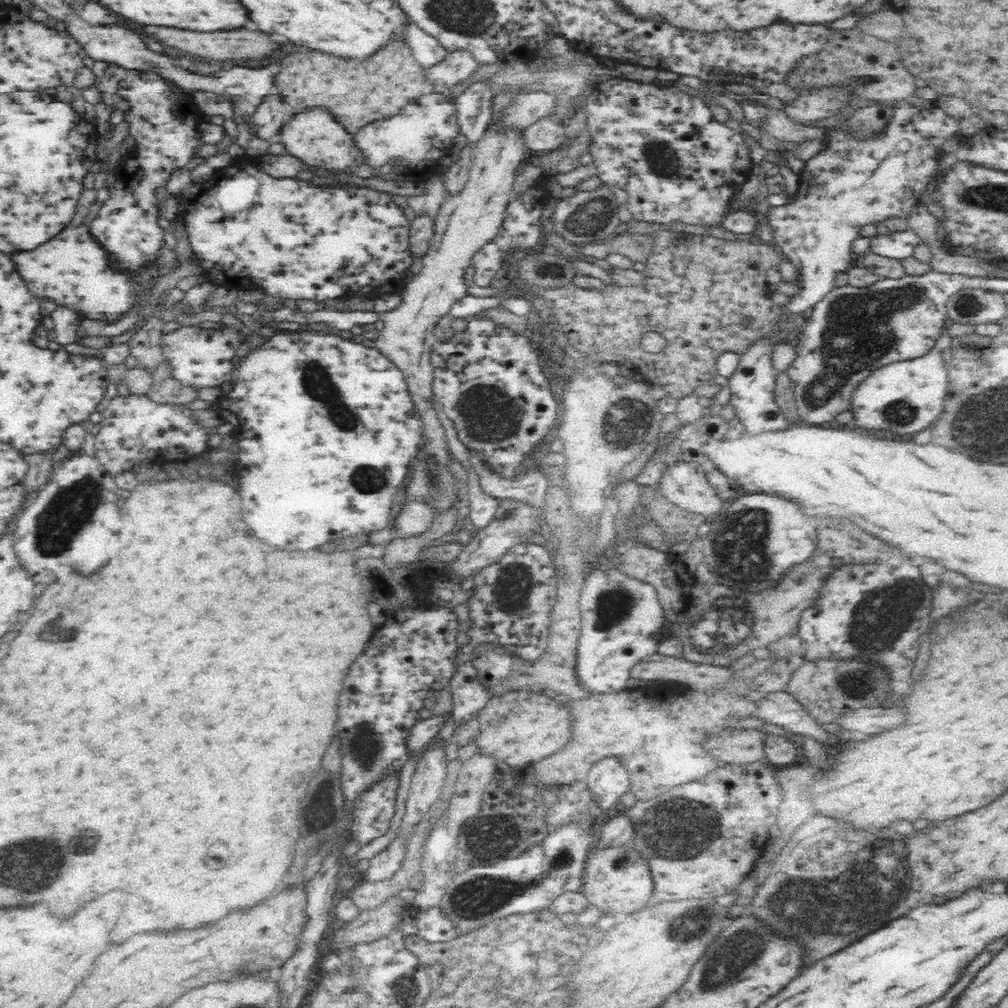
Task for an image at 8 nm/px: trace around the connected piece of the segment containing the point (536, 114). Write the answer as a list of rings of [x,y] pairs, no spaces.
[[[538,88],[532,93],[520,94],[510,109],[507,109],[503,122],[516,129],[525,129],[541,118],[553,115],[558,109],[557,94],[542,94]]]

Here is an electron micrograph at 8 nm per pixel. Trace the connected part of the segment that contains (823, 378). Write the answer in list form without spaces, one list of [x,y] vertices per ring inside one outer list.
[[[948,263],[937,266],[934,269],[925,269],[921,273],[909,273],[900,279],[880,278],[872,286],[869,287],[853,287],[850,285],[843,286],[842,288],[834,287],[832,292],[829,292],[816,306],[811,310],[807,322],[801,324],[796,333],[795,342],[795,357],[787,367],[786,372],[792,382],[794,382],[796,389],[794,390],[795,398],[792,401],[792,406],[795,407],[799,420],[806,420],[814,424],[823,424],[824,422],[830,423],[838,414],[842,412],[849,412],[852,409],[852,394],[855,394],[856,388],[860,386],[863,380],[866,380],[876,369],[882,368],[892,362],[900,362],[908,359],[918,358],[928,354],[930,351],[941,348],[943,341],[947,339],[944,333],[949,330],[946,326],[946,320],[949,316],[947,313],[947,304],[952,294],[956,294],[962,289],[976,289],[983,283],[981,276],[977,274],[963,273],[957,271]]]

